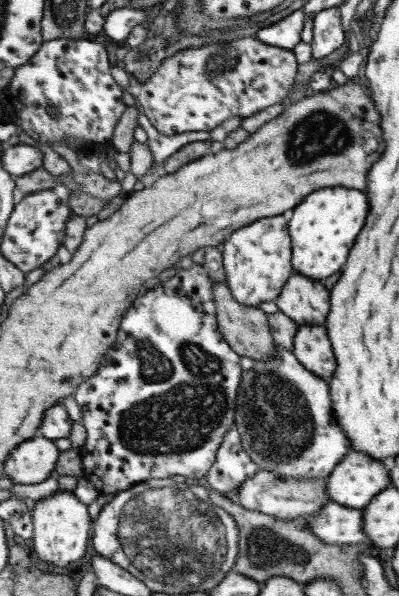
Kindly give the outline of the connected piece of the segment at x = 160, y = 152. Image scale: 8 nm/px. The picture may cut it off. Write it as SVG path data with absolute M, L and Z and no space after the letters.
M142 110L139 112L139 125L143 126L148 133L151 153L153 153L153 162L157 163L156 179L163 177L163 165L174 153L177 153L184 145L195 143L196 141L209 140L209 132L196 131L175 134L172 136L165 135L162 131L156 129Z

